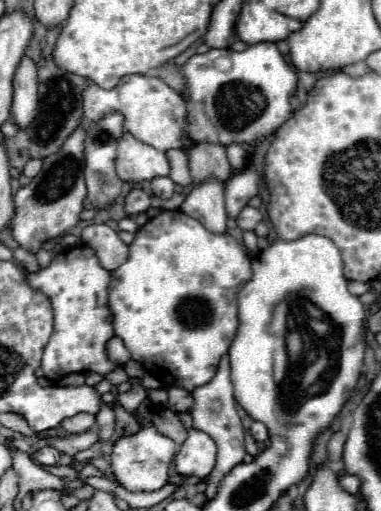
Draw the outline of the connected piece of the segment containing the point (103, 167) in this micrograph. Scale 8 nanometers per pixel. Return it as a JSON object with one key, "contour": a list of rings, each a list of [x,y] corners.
{"contour":[[[112,113],[98,123],[88,123],[88,127],[86,127],[86,171],[84,171],[84,175],[86,175],[88,199],[96,209],[104,209],[104,207],[112,205],[120,193],[122,181],[116,175],[114,159],[116,159],[118,139],[122,137],[122,133],[124,133],[122,115],[118,115],[118,113]]]}

